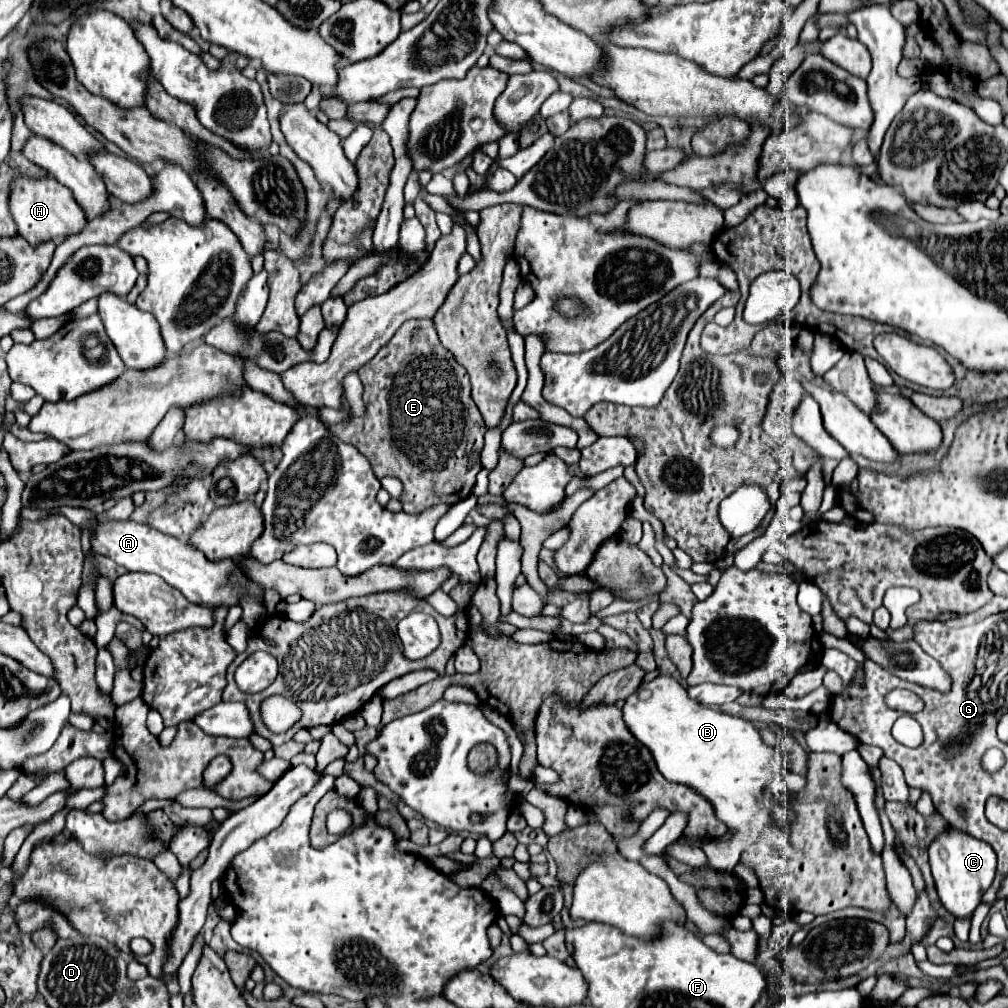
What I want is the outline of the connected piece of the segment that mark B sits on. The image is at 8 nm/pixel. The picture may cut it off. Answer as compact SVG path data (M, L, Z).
M669 674L657 676L651 682L639 684L639 688L631 696L625 698L621 712L623 712L623 720L625 720L627 728L631 730L631 734L651 750L659 772L669 782L687 784L693 790L697 790L699 794L703 794L713 804L717 818L735 830L735 836L731 840L727 840L727 842L715 840L715 842L709 842L709 846L703 846L703 852L707 854L709 864L713 864L715 870L731 872L735 868L735 864L739 862L743 850L757 840L759 832L763 830L763 826L767 822L767 806L769 806L767 786L785 772L779 766L779 756L781 756L779 748L765 746L759 730L751 722L747 722L739 716L711 710L709 706L703 706L703 704L691 700L687 696L687 690Z

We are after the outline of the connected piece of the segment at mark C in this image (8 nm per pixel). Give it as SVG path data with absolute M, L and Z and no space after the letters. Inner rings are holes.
M947 828L937 834L929 846L929 862L941 902L953 916L971 916L981 902L983 892L991 886L997 866L997 856L989 844L973 838L957 828Z

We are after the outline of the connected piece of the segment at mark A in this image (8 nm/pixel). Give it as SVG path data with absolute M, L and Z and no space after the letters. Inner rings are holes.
M93 516L89 534L91 534L91 548L95 554L107 556L115 560L119 566L133 570L133 572L147 572L147 574L161 576L167 584L177 588L193 604L201 604L209 608L223 606L223 604L231 606L231 604L237 604L237 600L233 600L237 592L249 590L255 594L263 594L261 586L243 578L233 568L233 560L209 562L205 560L201 552L197 552L185 540L177 540L173 536L157 532L155 528L149 528L147 524L133 522L133 520L101 522L97 516Z

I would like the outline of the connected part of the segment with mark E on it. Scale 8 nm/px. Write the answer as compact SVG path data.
M405 322L395 332L395 336L375 354L375 358L359 368L359 378L363 382L365 414L361 418L353 416L343 396L341 410L347 414L347 420L329 424L329 430L347 444L357 446L359 452L365 454L373 464L377 478L395 476L403 482L403 494L399 498L399 502L403 504L403 512L417 514L433 504L457 504L465 500L475 486L477 472L481 470L479 456L483 450L483 434L487 432L487 426L479 414L477 404L471 398L467 370L437 340L433 322Z

